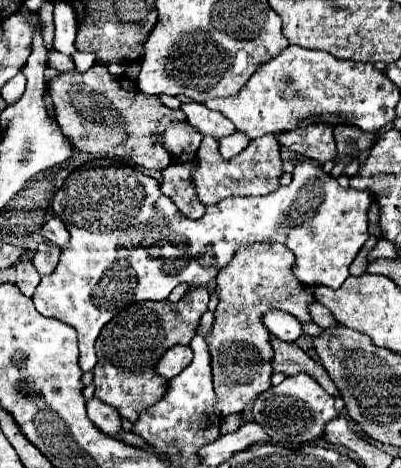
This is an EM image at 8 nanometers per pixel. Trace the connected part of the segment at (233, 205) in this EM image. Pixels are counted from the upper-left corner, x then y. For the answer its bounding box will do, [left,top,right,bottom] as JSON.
[34,162,372,372]

